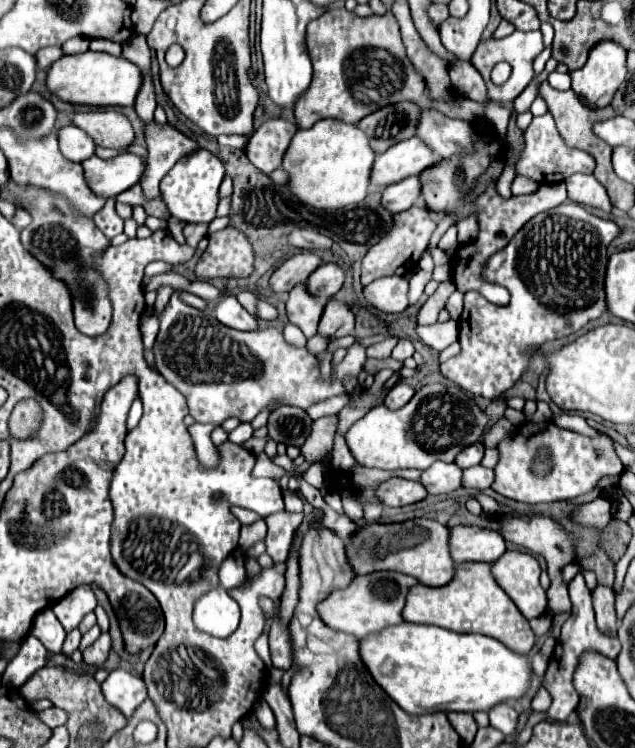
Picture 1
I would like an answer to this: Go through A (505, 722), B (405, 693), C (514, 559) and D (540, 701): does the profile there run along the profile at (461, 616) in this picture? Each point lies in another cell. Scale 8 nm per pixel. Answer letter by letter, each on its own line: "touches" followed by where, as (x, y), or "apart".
A: apart
B: touches (468, 632)
C: touches (507, 594)
D: apart

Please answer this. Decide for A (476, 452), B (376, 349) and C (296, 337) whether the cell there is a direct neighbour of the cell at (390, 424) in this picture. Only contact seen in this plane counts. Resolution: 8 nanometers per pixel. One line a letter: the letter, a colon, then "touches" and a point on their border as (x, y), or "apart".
A: touches (463, 447)
B: apart
C: apart

